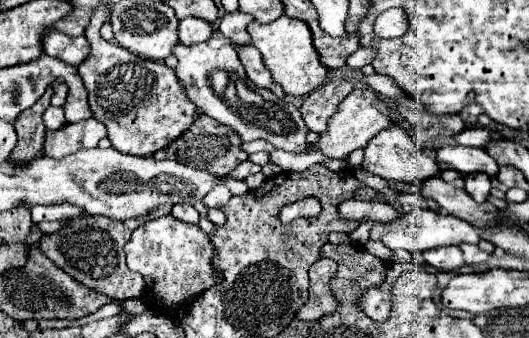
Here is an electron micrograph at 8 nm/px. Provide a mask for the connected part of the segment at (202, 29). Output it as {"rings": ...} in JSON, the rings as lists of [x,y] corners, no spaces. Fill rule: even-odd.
{"rings":[[[183,18],[179,22],[179,42],[181,44],[199,44],[209,40],[211,24],[203,18]]]}

